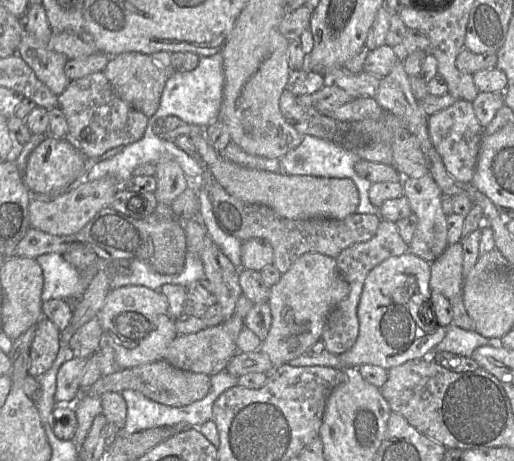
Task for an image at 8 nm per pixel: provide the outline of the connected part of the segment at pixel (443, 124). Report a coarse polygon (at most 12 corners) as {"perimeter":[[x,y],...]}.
{"perimeter":[[472,102],[428,118],[448,173],[472,182],[483,127]]}

